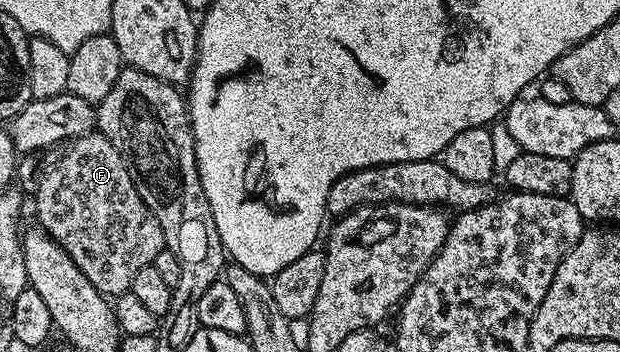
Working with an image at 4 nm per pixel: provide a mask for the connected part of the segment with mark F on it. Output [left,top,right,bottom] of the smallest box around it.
[34,132,165,298]

